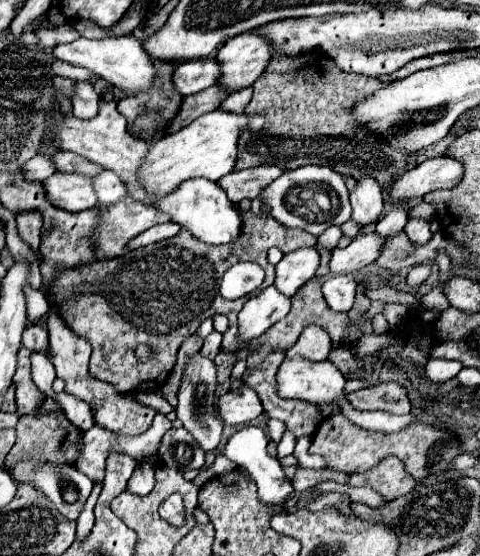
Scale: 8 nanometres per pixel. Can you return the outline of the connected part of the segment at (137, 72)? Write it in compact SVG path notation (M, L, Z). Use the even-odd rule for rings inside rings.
M124 35L118 39L112 39L112 37L108 37L108 39L84 39L84 37L80 37L78 41L72 41L68 45L56 45L52 53L58 61L86 67L86 69L98 73L108 83L126 91L128 95L150 89L154 75L156 75L150 57L142 49L142 43L138 39L134 39L132 35Z

